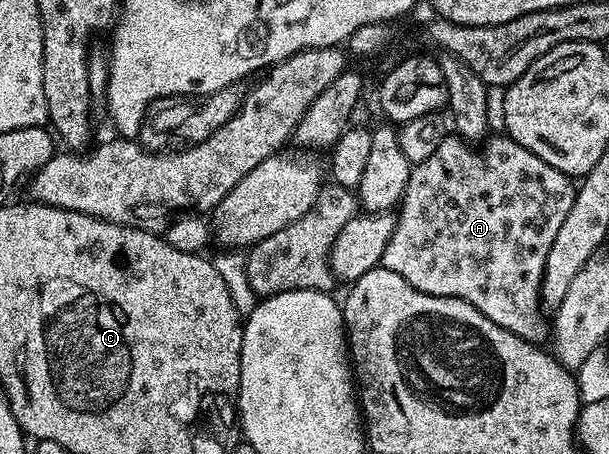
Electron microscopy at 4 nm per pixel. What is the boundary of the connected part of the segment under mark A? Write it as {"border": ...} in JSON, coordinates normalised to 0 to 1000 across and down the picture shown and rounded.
{"border":[[[754,297],[742,300],[729,300],[704,350],[677,361],[649,507],[629,555],[627,590],[652,597],[685,641],[757,659],[810,703],[816,720],[829,720],[865,751],[892,756],[901,742],[901,707],[892,700],[885,661],[895,570],[928,474],[934,474],[934,456],[941,456],[946,401],[915,368],[901,368],[895,350],[882,350],[875,333],[856,324],[841,302],[801,300],[790,319],[793,337],[785,337],[778,317]]]}

